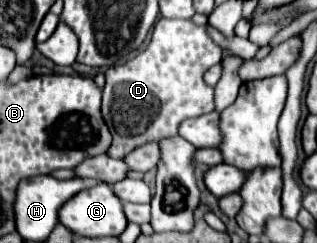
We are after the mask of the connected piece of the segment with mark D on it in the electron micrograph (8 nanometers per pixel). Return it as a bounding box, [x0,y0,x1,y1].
[100,19,222,159]

